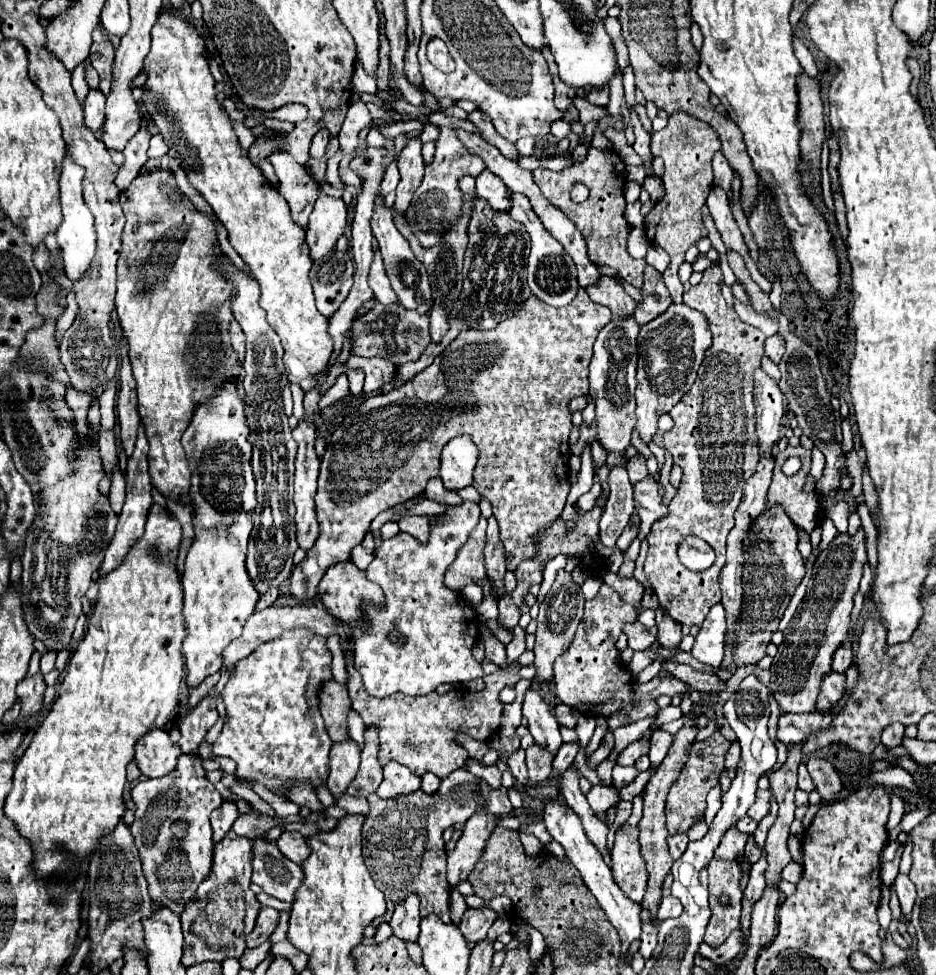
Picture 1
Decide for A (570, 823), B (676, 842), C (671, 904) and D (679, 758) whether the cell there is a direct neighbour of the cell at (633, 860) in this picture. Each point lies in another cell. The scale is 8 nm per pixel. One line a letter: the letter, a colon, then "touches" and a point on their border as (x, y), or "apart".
A: touches (621, 889)
B: apart
C: apart
D: touches (644, 863)

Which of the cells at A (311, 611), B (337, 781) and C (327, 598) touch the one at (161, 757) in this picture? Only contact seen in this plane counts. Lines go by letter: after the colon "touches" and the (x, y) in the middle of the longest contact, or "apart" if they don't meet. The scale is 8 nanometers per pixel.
A: apart
B: apart
C: apart

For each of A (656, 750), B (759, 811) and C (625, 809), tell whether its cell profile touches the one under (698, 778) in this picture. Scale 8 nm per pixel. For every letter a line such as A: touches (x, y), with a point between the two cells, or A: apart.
A: apart
B: apart
C: apart

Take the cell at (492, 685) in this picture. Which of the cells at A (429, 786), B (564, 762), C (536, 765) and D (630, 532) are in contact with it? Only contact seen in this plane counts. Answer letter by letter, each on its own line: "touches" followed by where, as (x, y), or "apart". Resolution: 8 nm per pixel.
A: touches (432, 773)
B: apart
C: apart
D: apart

